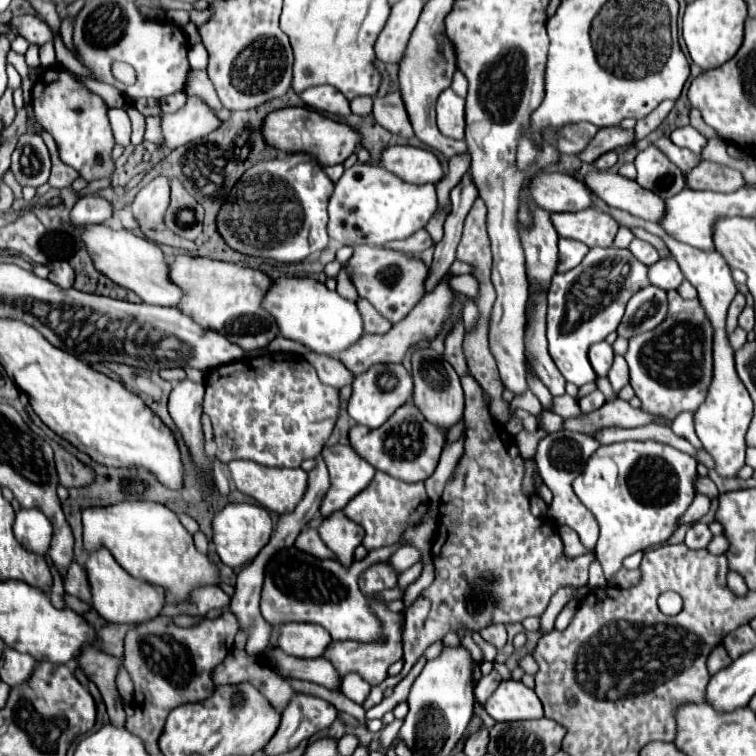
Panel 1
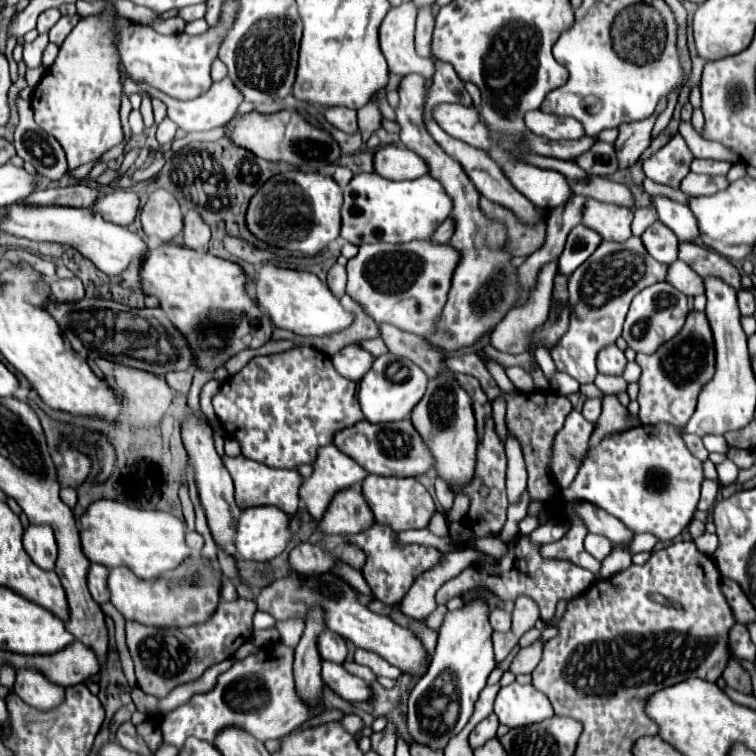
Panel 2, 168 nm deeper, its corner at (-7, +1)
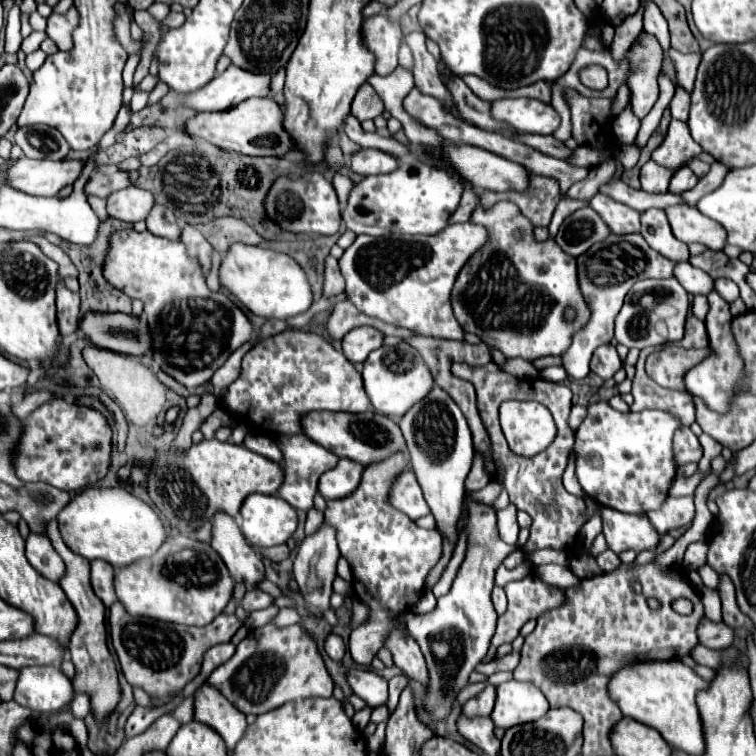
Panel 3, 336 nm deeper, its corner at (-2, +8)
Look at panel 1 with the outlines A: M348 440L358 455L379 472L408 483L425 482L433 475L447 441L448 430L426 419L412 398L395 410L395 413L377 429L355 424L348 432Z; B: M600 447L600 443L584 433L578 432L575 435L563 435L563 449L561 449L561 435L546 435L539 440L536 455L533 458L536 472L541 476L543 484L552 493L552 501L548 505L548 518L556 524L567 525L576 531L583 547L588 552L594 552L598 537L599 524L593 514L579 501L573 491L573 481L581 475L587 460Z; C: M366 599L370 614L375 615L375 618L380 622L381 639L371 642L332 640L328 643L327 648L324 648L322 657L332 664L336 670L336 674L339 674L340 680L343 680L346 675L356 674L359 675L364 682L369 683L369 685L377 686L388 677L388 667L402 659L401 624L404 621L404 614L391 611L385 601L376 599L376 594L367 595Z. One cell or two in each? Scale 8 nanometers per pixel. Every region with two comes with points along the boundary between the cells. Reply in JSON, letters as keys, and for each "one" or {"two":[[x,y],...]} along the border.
{"A":"one","B":"one","C":"one"}

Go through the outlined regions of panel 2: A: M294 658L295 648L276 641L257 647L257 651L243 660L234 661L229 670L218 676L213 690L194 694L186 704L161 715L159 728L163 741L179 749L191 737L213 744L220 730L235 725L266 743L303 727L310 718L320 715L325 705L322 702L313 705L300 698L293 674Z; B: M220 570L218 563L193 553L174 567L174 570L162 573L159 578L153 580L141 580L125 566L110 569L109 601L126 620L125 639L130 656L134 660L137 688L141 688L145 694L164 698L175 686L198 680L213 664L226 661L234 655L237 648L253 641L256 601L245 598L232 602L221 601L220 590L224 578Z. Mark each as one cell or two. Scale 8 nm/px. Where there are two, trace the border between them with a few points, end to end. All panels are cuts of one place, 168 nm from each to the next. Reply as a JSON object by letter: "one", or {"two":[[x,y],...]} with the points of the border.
{"A":"one","B":{"two":[[220,600],[209,619],[195,625],[156,626],[126,620]]}}

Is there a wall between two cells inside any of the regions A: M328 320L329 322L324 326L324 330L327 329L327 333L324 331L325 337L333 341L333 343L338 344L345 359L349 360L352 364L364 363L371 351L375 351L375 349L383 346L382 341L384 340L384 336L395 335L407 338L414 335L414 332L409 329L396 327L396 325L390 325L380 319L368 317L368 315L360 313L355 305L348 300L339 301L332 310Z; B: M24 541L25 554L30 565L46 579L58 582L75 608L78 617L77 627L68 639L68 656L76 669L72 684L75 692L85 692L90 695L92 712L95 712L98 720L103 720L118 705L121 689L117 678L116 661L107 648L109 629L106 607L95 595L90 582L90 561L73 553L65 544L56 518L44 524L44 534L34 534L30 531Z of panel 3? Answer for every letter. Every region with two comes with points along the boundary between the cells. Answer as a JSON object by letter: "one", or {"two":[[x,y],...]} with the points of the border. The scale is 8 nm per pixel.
{"A":{"two":[[384,335],[373,326],[357,326],[351,328],[337,343]]},"B":{"two":[[43,534],[64,565],[64,572],[58,579],[58,582]]}}

